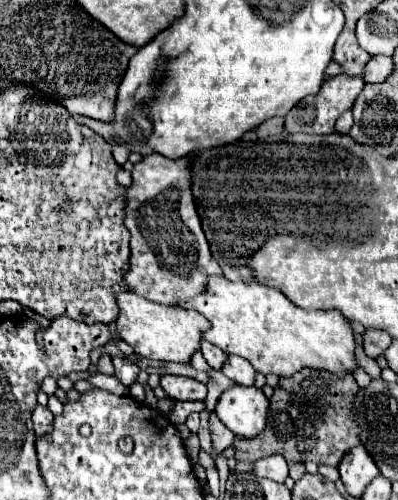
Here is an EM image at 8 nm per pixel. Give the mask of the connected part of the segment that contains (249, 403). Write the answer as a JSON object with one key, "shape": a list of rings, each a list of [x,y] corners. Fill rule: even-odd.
{"shape":[[[234,385],[220,395],[216,415],[236,437],[250,439],[266,427],[268,399],[256,387]]]}

